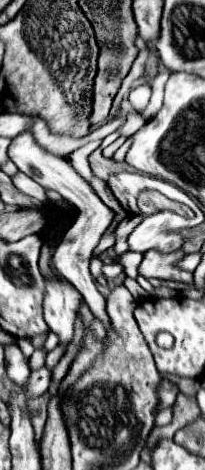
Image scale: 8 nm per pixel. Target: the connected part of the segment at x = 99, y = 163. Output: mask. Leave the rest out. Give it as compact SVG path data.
M101 148L95 150L91 156L89 156L89 162L91 162L91 168L93 168L93 174L101 180L107 180L111 174L117 174L117 172L133 172L133 168L125 162L115 162L113 158L105 158Z

